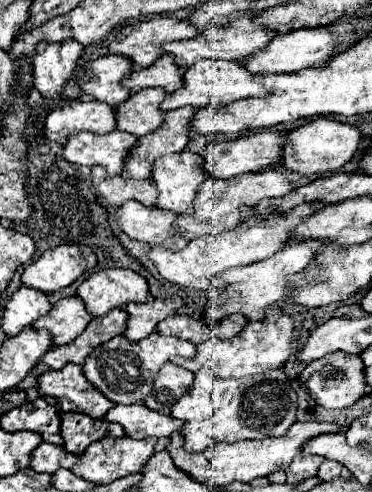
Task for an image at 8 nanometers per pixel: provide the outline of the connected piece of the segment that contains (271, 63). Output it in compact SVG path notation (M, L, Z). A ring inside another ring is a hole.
M324 27L290 31L284 35L278 33L278 35L274 35L274 41L270 41L266 51L254 53L254 57L246 57L246 61L242 61L242 65L246 65L246 69L250 69L250 73L262 73L262 75L264 73L294 73L304 67L320 67L334 55L332 43L334 43L334 35L328 33L328 29L324 29Z

